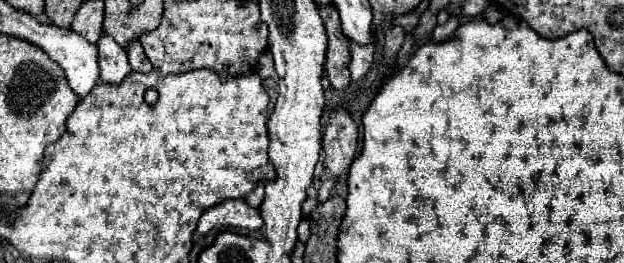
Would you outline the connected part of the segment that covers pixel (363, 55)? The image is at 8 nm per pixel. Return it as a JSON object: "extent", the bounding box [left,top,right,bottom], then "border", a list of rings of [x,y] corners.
{"extent":[349,39,375,81],"border":[[[349,39],[351,45],[351,61],[349,61],[349,73],[353,77],[353,81],[359,81],[367,75],[371,63],[373,63],[373,53],[375,53],[375,39],[367,45],[359,45],[355,41]]]}

